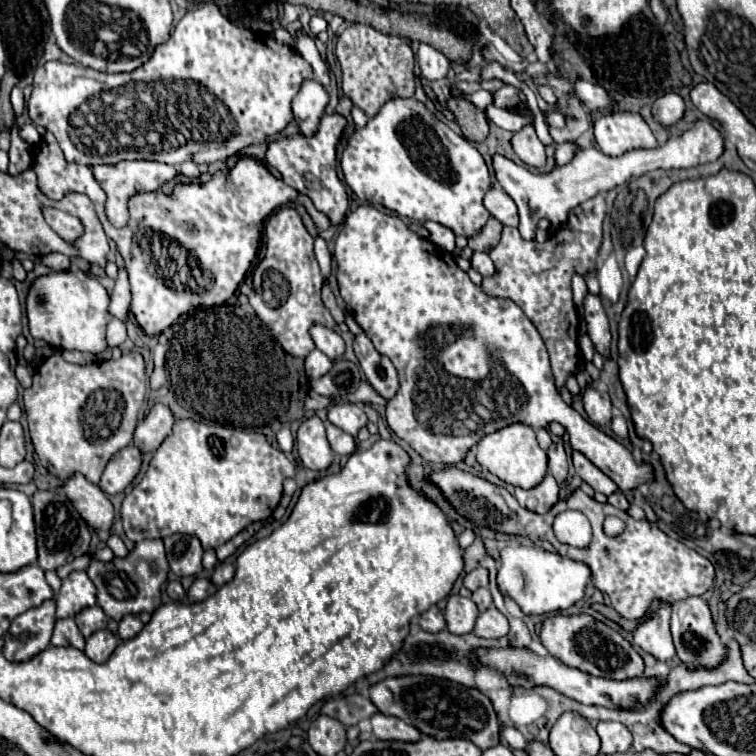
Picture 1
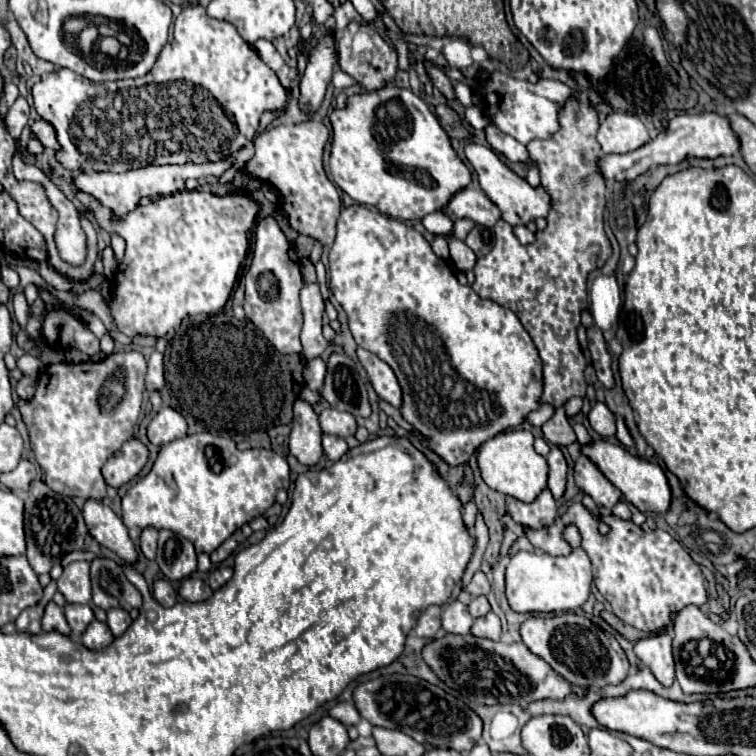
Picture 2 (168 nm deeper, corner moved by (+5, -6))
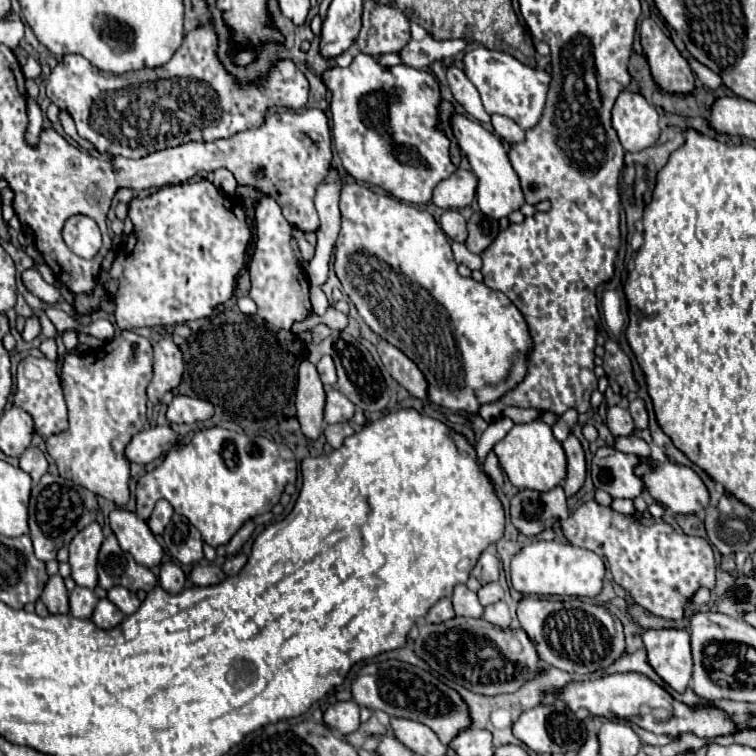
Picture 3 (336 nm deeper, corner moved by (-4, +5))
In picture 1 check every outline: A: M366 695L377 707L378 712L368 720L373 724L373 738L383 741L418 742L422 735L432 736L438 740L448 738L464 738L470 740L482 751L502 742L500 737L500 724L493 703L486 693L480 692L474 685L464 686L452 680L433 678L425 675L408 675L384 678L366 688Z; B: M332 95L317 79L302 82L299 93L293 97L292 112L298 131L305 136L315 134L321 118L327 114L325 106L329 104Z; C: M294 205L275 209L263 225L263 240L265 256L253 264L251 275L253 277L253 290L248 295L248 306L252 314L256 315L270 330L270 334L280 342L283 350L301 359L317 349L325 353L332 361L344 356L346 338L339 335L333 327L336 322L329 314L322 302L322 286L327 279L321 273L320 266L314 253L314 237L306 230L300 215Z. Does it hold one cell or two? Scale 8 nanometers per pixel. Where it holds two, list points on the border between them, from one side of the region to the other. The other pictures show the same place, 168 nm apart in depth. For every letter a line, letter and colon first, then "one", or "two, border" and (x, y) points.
A: two, border (378, 711), (402, 719), (413, 725), (422, 734)
B: one
C: two, border (332, 329), (318, 322), (315, 322), (308, 329), (308, 334), (315, 348)

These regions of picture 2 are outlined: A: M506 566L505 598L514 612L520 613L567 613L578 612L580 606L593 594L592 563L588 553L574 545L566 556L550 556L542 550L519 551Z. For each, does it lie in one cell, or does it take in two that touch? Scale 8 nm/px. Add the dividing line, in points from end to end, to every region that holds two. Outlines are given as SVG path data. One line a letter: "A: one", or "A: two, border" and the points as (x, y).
A: one

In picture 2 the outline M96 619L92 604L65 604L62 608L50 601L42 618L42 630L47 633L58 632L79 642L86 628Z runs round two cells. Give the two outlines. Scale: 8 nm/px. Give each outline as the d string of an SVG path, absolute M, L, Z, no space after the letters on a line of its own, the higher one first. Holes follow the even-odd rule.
M54 601L47 603L42 618L42 630L44 632L58 632L63 636L71 637L71 628L66 621L64 609L57 606Z
M65 604L64 615L71 628L71 637L79 642L86 628L96 620L96 615L92 611L92 604Z

